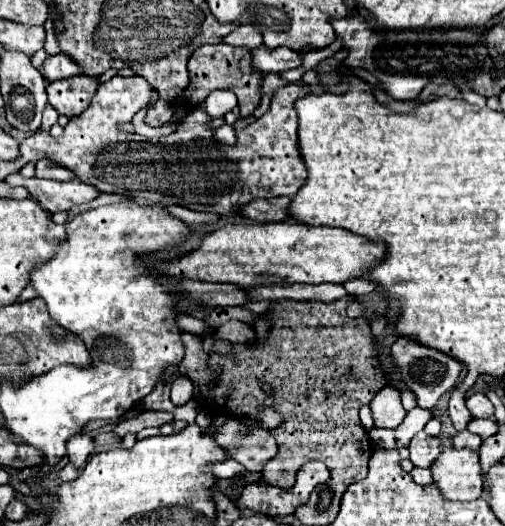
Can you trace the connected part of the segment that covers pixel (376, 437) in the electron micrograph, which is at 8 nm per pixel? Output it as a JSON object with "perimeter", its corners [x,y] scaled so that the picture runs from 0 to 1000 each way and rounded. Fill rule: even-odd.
{"perimeter":[[[733,816],[733,831],[737,831],[737,842],[756,850],[756,854],[780,854],[784,850],[776,816]]]}

